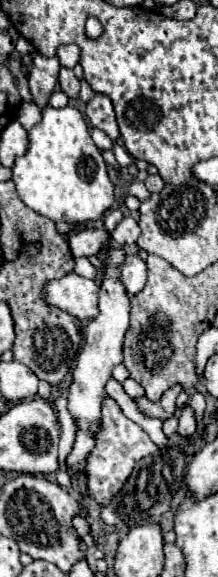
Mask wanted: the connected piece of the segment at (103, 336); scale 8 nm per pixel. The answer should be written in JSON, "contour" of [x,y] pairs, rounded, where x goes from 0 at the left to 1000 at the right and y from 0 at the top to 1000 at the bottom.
{"contour":[[[505,428],[486,435],[495,452],[468,470],[459,494],[459,542],[385,567],[385,601],[358,615],[358,633],[330,650],[330,667],[312,678],[312,716],[349,733],[349,761],[321,789],[303,792],[303,809],[339,827],[394,830],[394,799],[440,775],[440,754],[459,747],[459,705],[486,688],[477,667],[514,653],[514,640],[560,629],[560,591],[596,560],[596,522],[569,494],[541,484],[550,452],[569,452],[569,435]]]}

